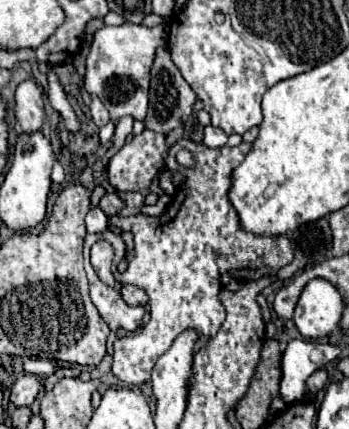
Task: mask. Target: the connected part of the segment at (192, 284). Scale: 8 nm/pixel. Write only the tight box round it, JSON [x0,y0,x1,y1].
[110,139,293,385]

